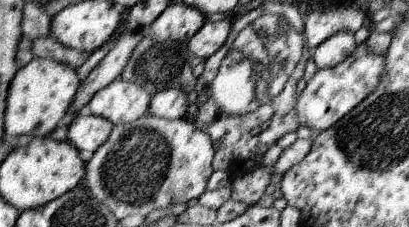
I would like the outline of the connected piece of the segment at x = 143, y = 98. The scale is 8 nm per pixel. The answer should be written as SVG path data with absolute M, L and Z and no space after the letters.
M119 78L96 92L86 108L113 126L126 125L147 114L151 98L144 88Z

